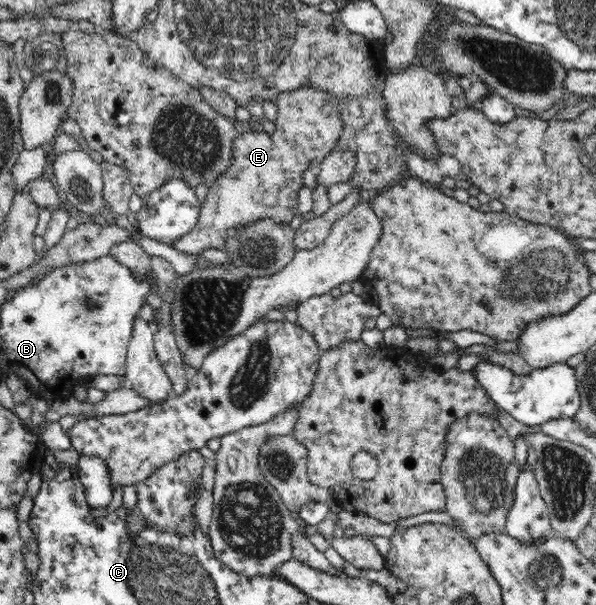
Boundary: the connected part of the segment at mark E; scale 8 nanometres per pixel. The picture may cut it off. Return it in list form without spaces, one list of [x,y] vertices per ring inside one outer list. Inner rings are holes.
[[[317,89],[281,93],[275,105],[278,111],[274,135],[269,136],[255,125],[253,131],[235,138],[229,171],[208,188],[197,225],[188,234],[167,243],[173,249],[187,255],[200,255],[209,247],[223,250],[227,231],[235,227],[267,218],[290,223],[298,213],[301,175],[305,170],[316,171],[328,153],[335,150],[335,141],[341,135],[341,118],[334,97]]]

